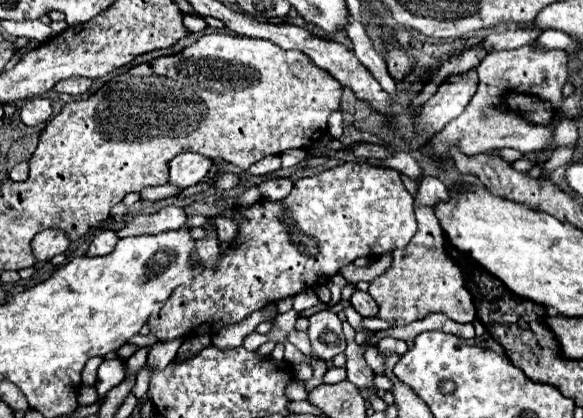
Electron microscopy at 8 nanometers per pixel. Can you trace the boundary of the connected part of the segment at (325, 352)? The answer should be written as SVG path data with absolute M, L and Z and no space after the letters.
M320 310L310 316L308 338L312 342L314 352L326 362L346 350L342 322L336 316L336 312L332 312L332 310Z

